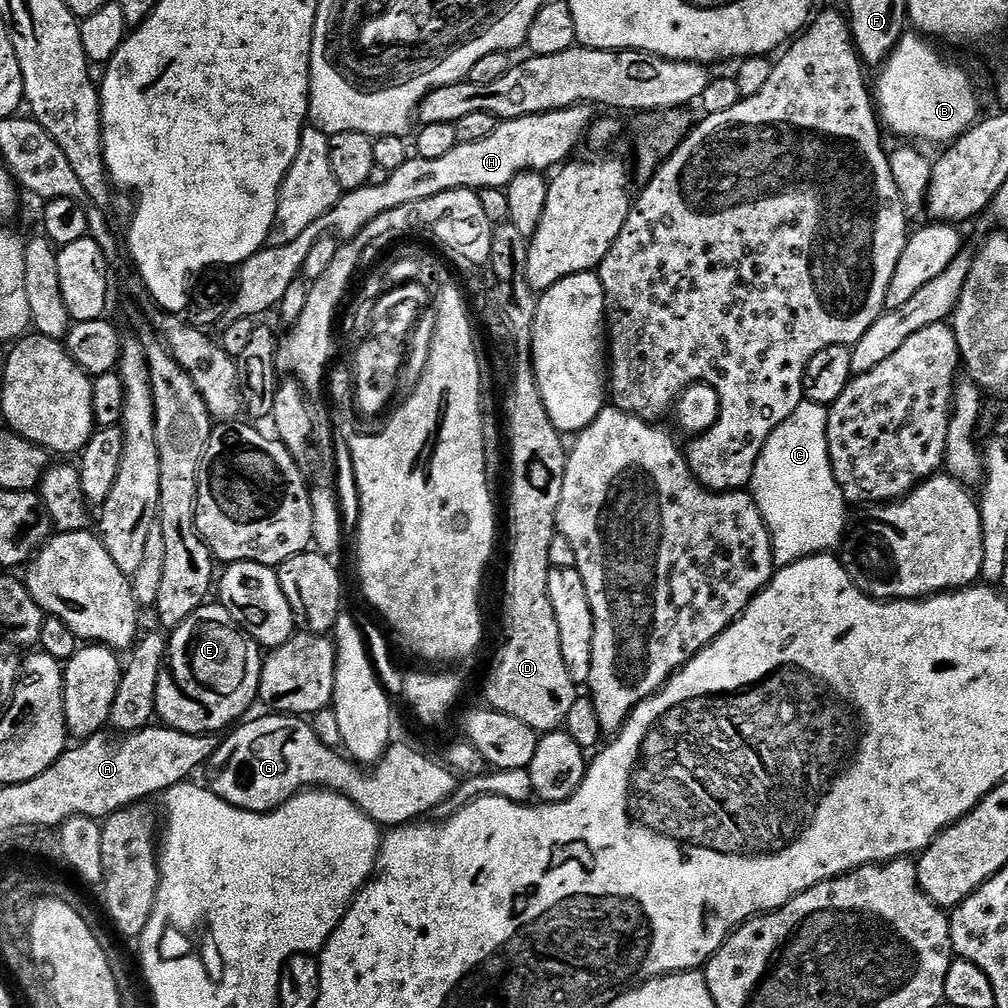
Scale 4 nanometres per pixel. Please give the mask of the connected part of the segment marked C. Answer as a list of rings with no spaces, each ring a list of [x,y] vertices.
[[[800,404],[766,442],[754,474],[750,491],[772,539],[772,562],[777,569],[790,566],[808,556],[819,556],[833,551],[832,547],[844,536],[844,508],[846,501],[832,473],[828,457],[828,408],[823,404]]]

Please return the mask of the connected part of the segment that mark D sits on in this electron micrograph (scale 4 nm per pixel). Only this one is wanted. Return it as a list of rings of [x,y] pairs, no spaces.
[[[510,380],[516,388],[516,400],[507,397],[506,408],[508,409],[508,427],[506,428],[507,439],[516,436],[516,465],[510,468],[512,475],[512,493],[508,496],[508,573],[504,576],[504,645],[500,648],[500,653],[496,656],[496,665],[488,672],[488,681],[484,684],[484,696],[487,707],[494,712],[502,714],[510,714],[510,718],[518,718],[518,722],[526,722],[526,726],[530,726],[538,734],[545,732],[554,732],[561,727],[560,724],[572,712],[572,707],[576,704],[576,692],[578,685],[570,678],[570,673],[566,670],[566,661],[562,659],[562,641],[558,639],[558,618],[554,618],[554,606],[550,606],[550,590],[548,589],[548,573],[552,568],[550,562],[550,544],[558,533],[556,527],[556,515],[558,514],[558,506],[562,498],[562,482],[564,481],[564,467],[568,461],[566,455],[566,444],[562,441],[561,433],[550,422],[550,414],[546,414],[546,406],[544,404],[536,404],[536,400],[532,400],[532,396],[528,396],[528,388],[524,388],[524,380]]]

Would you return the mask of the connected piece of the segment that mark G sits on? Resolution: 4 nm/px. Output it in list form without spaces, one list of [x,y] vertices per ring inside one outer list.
[[[287,714],[264,715],[268,716],[241,723],[233,736],[219,741],[219,748],[211,756],[212,764],[220,764],[214,791],[230,806],[247,812],[273,812],[299,792],[331,790],[346,794],[377,826],[403,826],[427,817],[424,815],[431,808],[457,795],[457,773],[408,744],[390,743],[383,759],[371,770],[365,770],[324,745],[307,719]]]

